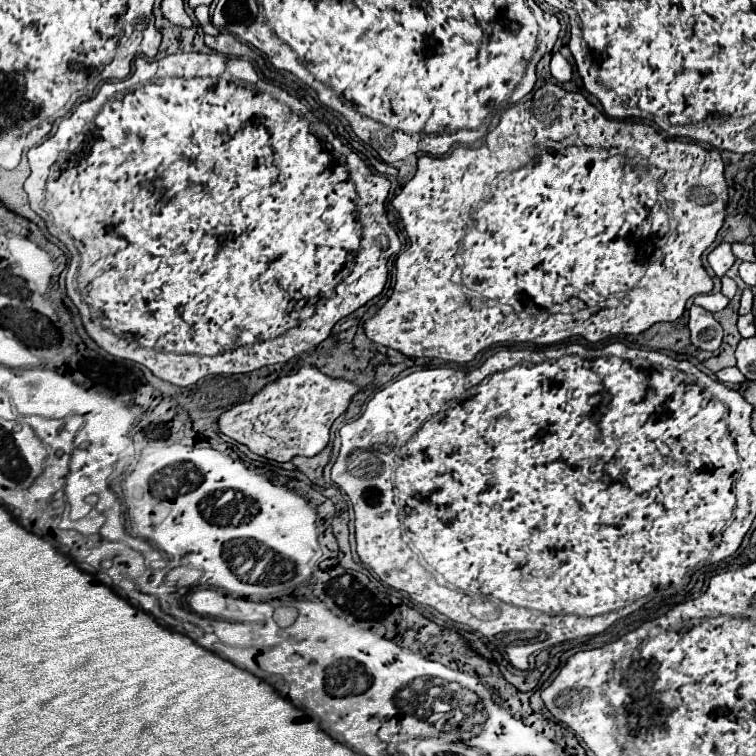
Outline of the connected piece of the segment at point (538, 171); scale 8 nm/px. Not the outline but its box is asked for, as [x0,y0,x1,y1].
[363,83,729,365]

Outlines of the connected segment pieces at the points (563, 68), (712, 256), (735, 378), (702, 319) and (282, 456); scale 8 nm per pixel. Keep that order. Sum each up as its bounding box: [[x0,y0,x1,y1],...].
[[551,53,571,83],[709,243,735,277],[717,367,747,383],[689,305,723,351],[219,365,361,461]]

